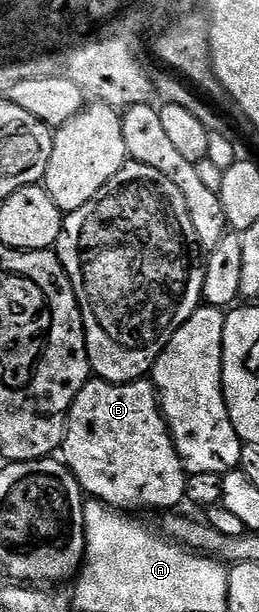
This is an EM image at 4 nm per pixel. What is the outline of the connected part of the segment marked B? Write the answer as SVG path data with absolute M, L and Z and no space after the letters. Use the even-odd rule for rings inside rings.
M90 379L83 387L83 391L79 391L79 395L75 399L75 403L69 412L69 426L65 429L65 442L61 445L60 452L65 453L63 463L75 475L75 479L81 484L82 490L90 498L96 499L103 505L109 506L114 511L133 511L129 509L169 509L165 511L173 511L177 504L185 501L185 479L186 471L183 463L179 459L179 451L173 442L173 436L169 433L169 425L165 422L165 417L161 414L161 403L157 399L157 389L153 385L152 380L142 379L132 381L126 385L113 385L109 381L100 379Z

